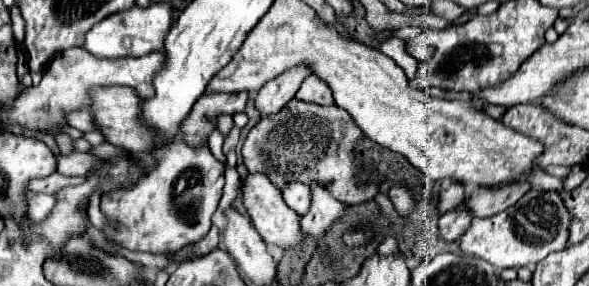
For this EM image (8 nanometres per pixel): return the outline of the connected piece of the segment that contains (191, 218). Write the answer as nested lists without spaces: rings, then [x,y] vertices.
[[[174,141],[170,145],[164,145],[156,153],[152,153],[156,159],[156,165],[142,173],[136,179],[136,185],[130,185],[128,189],[116,189],[116,193],[104,193],[102,197],[102,211],[106,217],[118,221],[118,231],[106,231],[110,239],[114,239],[118,245],[124,245],[132,251],[148,251],[148,253],[168,253],[178,251],[186,247],[188,243],[196,243],[206,237],[212,225],[212,215],[218,207],[222,187],[224,187],[224,163],[214,159],[208,145],[194,151],[184,141]]]

